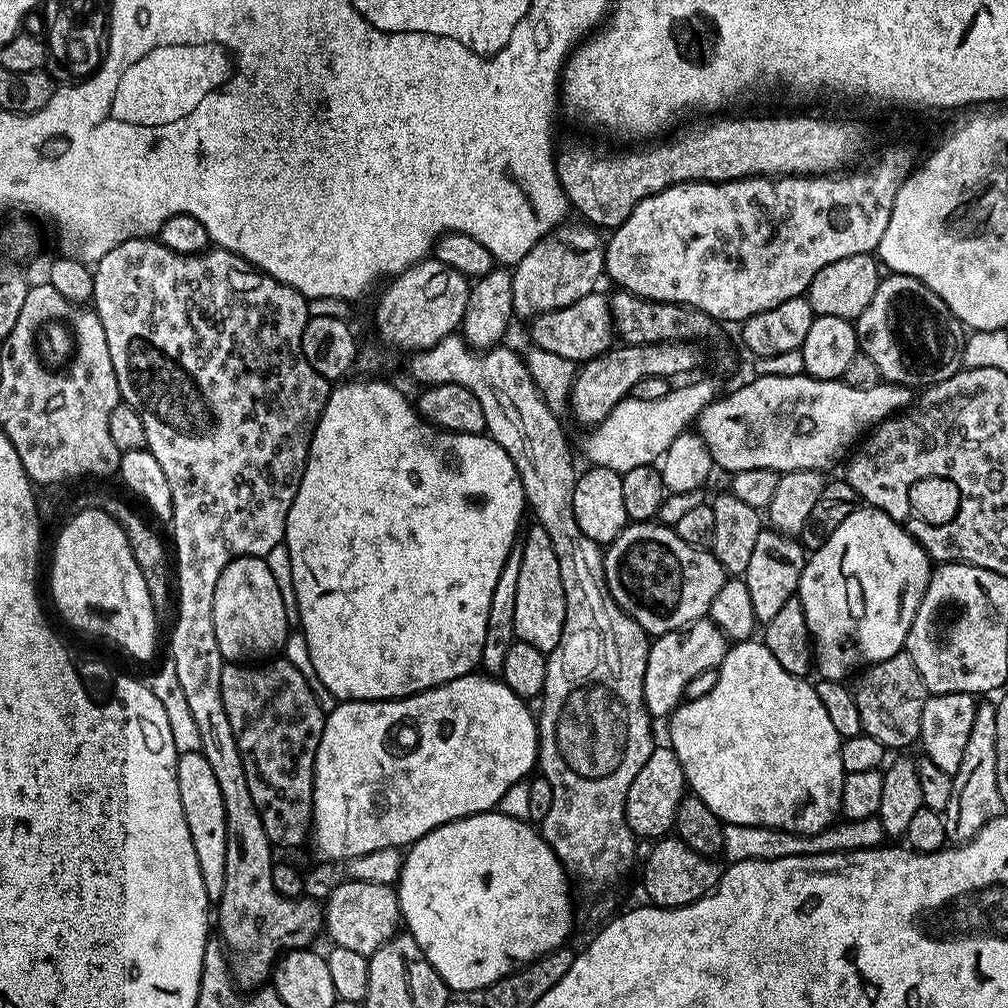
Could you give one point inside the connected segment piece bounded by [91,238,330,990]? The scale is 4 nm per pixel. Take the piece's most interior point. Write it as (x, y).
(208, 349)

